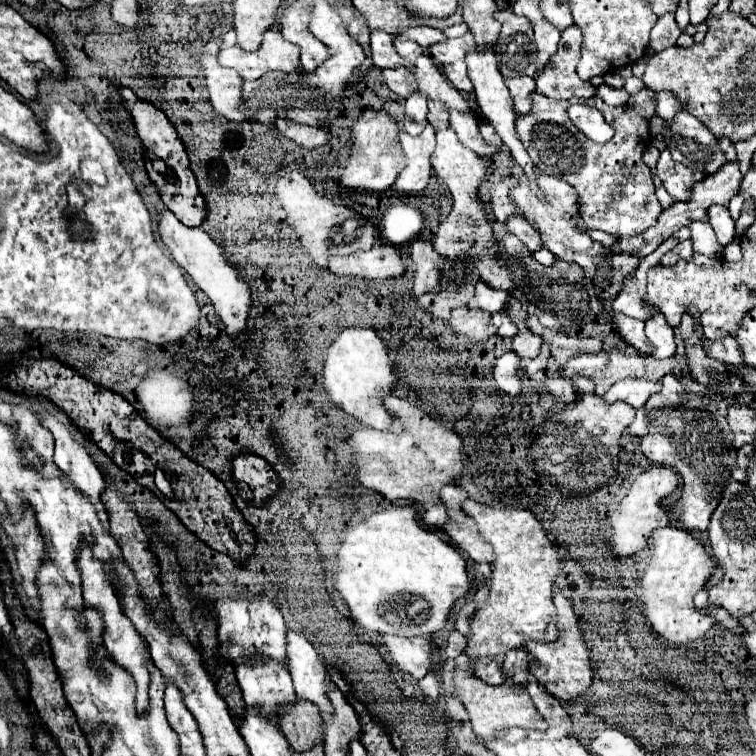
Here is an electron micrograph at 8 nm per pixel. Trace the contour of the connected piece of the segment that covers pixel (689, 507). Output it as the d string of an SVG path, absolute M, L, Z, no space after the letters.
M675 331L675 341L675 360L680 364L682 377L677 379L674 375L666 375L664 391L648 399L645 408L650 413L650 433L641 438L640 447L650 461L674 467L680 475L684 493L678 505L672 505L670 509L678 515L678 519L684 519L684 529L706 531L710 517L722 499L724 487L730 481L730 473L736 467L736 447L732 445L734 433L726 419L728 401L702 395L704 387L690 377L685 343L678 331Z

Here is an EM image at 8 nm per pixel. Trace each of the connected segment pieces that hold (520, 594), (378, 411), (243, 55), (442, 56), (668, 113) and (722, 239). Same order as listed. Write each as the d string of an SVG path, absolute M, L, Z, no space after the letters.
M472 499L464 501L462 509L478 523L480 535L494 547L496 553L496 561L492 563L492 587L488 599L472 619L472 639L468 641L466 655L478 661L474 669L476 677L486 681L488 685L502 685L506 681L506 675L502 673L502 661L508 651L524 647L528 641L552 643L558 639L558 629L556 629L558 617L556 617L556 607L552 603L552 589L556 581L556 547L546 537L538 517L528 509L514 509L514 507L494 509Z
M342 329L332 345L326 349L324 389L338 407L342 407L348 415L354 415L362 423L380 431L392 427L394 415L386 409L384 399L394 391L396 385L398 381L392 373L388 345L378 337L374 329Z
M268 31L256 53L234 46L220 50L217 59L221 64L238 67L244 79L258 79L270 71L294 73L300 69L298 47L282 39L278 31Z
M468 31L468 33L464 33L464 35L458 37L458 39L448 39L446 43L432 45L432 47L430 47L430 55L432 55L438 63L446 65L446 63L456 63L456 61L464 59L464 57L466 57L466 51L474 51L474 47L476 47L474 37L472 37L472 33Z
M660 91L658 101L656 101L656 115L662 119L674 119L678 111L682 111L686 103L678 101L678 97L672 91Z
M714 205L710 207L708 211L708 221L718 237L718 243L720 245L728 245L732 239L734 239L734 219L730 217L728 209L722 207L722 205Z

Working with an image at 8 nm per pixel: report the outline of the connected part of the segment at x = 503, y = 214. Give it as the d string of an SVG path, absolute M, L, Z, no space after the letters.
M510 179L492 185L490 205L500 223L506 223L510 217L522 217L522 213L514 207L514 201L510 199Z

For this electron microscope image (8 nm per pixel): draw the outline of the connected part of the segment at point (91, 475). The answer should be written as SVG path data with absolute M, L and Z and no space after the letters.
M42 417L40 423L54 435L54 441L56 441L54 463L58 465L58 469L64 475L70 475L70 481L74 483L74 487L78 487L78 491L82 491L90 499L90 503L94 503L94 507L98 507L98 517L102 519L102 523L108 523L108 515L106 515L104 503L100 499L106 485L104 485L102 473L98 471L96 463L92 461L92 457L86 453L84 447L80 447L74 441L70 431L60 421Z

